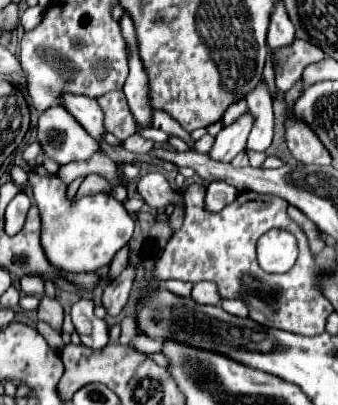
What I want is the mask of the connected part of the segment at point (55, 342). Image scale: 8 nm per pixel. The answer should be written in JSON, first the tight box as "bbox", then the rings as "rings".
{"bbox":[37,321,63,351],"rings":[[[39,321],[37,323],[37,331],[47,339],[47,343],[49,343],[49,347],[51,349],[55,349],[55,351],[61,351],[63,349],[63,341],[61,341],[61,335],[57,333],[57,331],[53,331],[47,323],[43,323],[43,321]]]}

